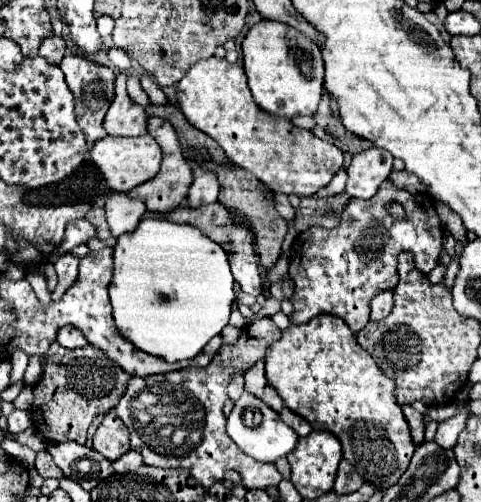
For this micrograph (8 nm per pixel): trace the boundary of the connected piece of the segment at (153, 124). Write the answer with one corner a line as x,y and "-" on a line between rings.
151,116
149,118
149,134
155,138
155,142
161,146
163,150
163,162
161,162
161,168
159,172
147,180
143,186
137,186
133,190
127,192
127,196
131,198
141,198
147,208
151,212
169,212
173,208
177,208
185,198
187,198
187,190
189,186
193,184
193,174
191,174
191,168
187,164
187,160
183,158
181,154
181,146
179,146
179,140
177,140
177,134
173,130
173,126
163,120
163,118
157,118
157,116

